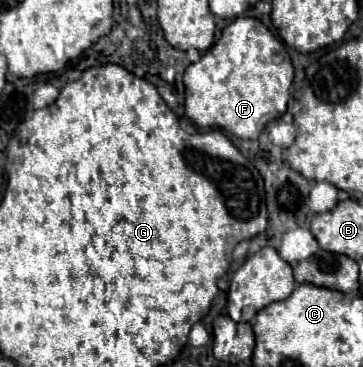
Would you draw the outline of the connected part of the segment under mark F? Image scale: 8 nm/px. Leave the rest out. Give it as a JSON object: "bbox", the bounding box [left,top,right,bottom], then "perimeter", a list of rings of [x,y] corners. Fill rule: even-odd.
{"bbox":[185,16,294,138],"perimeter":[[[240,16],[222,30],[220,40],[208,48],[196,64],[186,68],[185,115],[200,128],[220,128],[236,138],[258,138],[268,122],[280,118],[286,112],[292,78],[294,68],[284,44],[258,18]]]}

